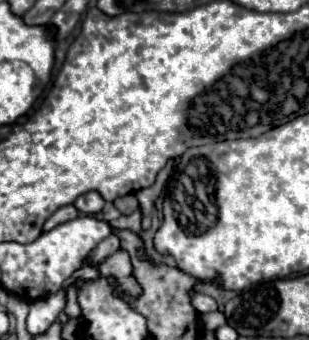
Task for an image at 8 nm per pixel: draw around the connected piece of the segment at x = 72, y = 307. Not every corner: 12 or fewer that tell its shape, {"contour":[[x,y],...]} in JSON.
{"contour":[[69,288],[65,314],[77,318],[81,306],[77,302],[77,288]]}

